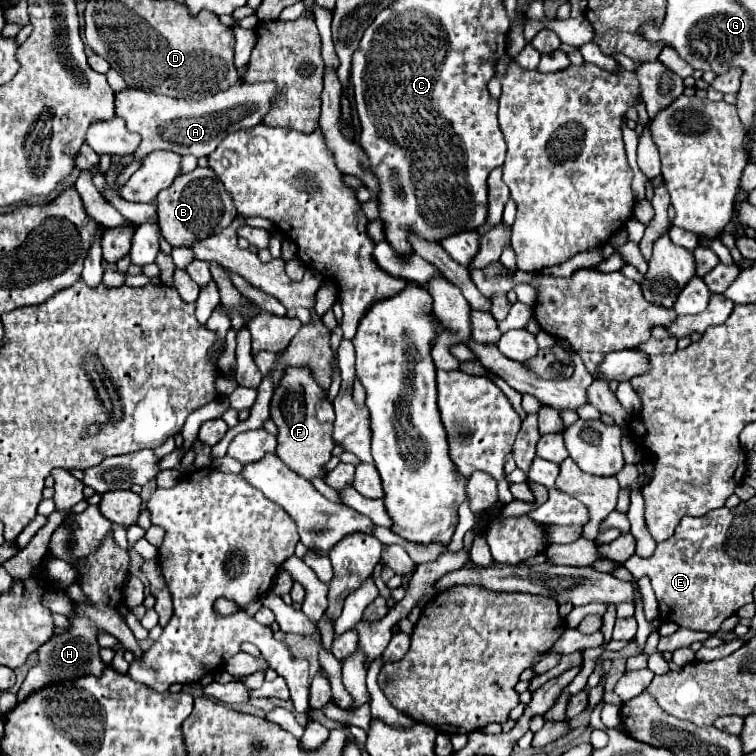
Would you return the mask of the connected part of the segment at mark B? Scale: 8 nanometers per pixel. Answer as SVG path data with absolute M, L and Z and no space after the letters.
M195 168L189 174L177 176L169 188L159 192L157 210L161 234L173 248L187 248L187 244L195 244L195 240L205 240L207 236L219 234L237 216L231 196L211 168Z

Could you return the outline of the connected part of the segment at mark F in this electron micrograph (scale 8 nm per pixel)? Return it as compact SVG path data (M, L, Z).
M287 368L283 380L275 386L271 400L271 416L277 424L277 456L299 476L311 480L315 476L323 478L321 470L331 458L333 450L333 404L327 400L327 392L315 384L307 368Z

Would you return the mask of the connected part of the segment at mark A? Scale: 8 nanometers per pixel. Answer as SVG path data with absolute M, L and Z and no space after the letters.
M271 82L243 84L207 96L203 100L175 100L143 90L125 88L115 92L115 112L127 124L127 130L141 134L141 144L135 152L135 160L143 160L153 150L171 150L177 154L193 154L195 158L211 154L219 142L237 130L251 128L263 122L263 116L271 110L279 90Z

